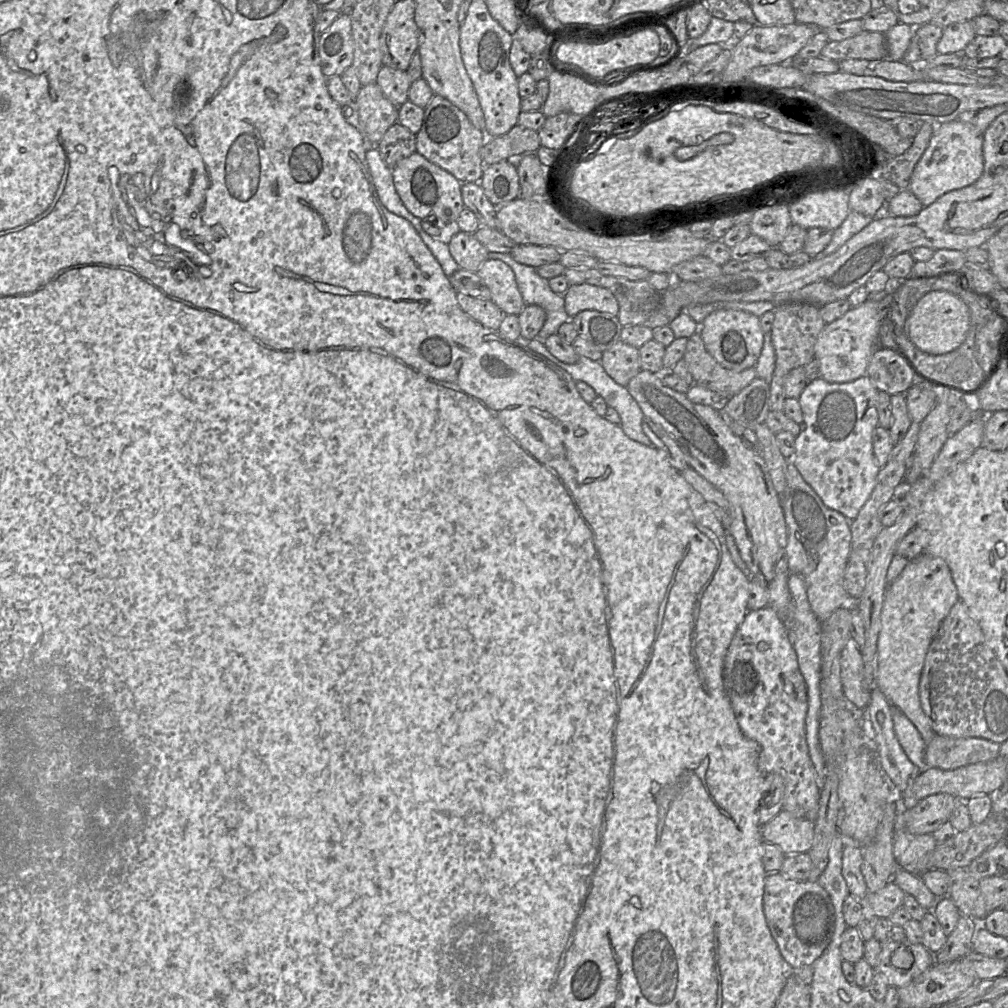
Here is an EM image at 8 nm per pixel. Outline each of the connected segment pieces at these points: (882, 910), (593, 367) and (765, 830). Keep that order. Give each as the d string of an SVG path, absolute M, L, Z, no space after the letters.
M890 880L877 892L868 892L861 900L864 917L888 918L898 907L903 906L905 893Z
M538 338L532 339L527 342L527 346L533 351L543 355L548 360L554 362L556 365L567 371L570 376L577 382L582 381L591 386L597 395L601 396L607 403L609 407L614 408L621 417L621 428L624 433L632 440L642 443L649 447L655 447L651 442L649 437L643 431L643 422L646 422L646 417L644 416L640 406L637 401L629 393L627 387L617 384L605 371L600 361L593 361L585 356L580 356L578 360L573 364L564 363L558 360L554 355L552 355L549 350L545 347L544 342Z
M782 810L761 827L764 841L777 845L784 854L807 853L813 844L814 821Z

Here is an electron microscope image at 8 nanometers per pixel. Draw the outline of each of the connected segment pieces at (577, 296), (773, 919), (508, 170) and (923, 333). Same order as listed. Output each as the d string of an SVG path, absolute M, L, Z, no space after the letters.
M592 284L570 285L564 297L564 306L569 318L584 310L596 310L617 316L619 305L613 293L601 286Z
M782 873L767 874L765 878L765 886L764 886L763 910L772 937L776 941L779 951L788 966L789 973L792 970L796 970L803 966L811 966L814 963L814 961L818 959L826 950L826 948L829 946L835 929L835 908L829 894L817 881L802 882L802 881L797 881L797 880L792 880L790 878L787 878Z
M502 160L485 166L479 184L494 206L502 206L520 196L519 176L514 160Z
M933 290L926 293L911 309L906 320L906 334L921 351L941 355L958 348L965 340L970 323L967 305L956 295Z

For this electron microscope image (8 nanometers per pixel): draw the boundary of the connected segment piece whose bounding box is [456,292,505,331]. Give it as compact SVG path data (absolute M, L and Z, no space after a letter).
M457 292L457 301L461 309L482 326L497 331L505 314L491 300L485 300Z

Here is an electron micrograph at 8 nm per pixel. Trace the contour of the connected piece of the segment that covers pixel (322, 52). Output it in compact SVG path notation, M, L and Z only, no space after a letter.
M350 11L340 12L334 22L321 33L319 56L322 72L327 78L341 76L352 65L354 43Z

